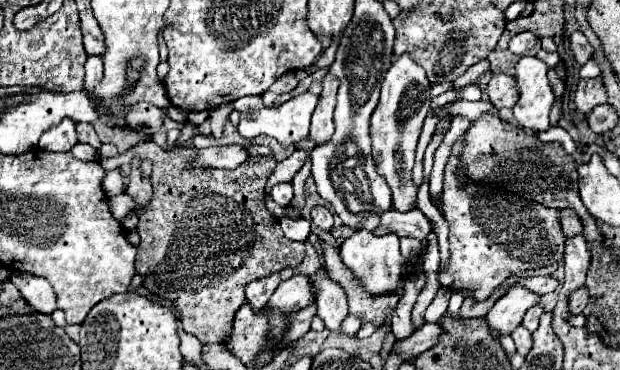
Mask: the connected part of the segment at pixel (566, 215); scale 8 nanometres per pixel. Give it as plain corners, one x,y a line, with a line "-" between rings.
572,208
560,210
560,224
562,224
564,236
576,236
576,234
582,234
582,230
584,230
578,214

